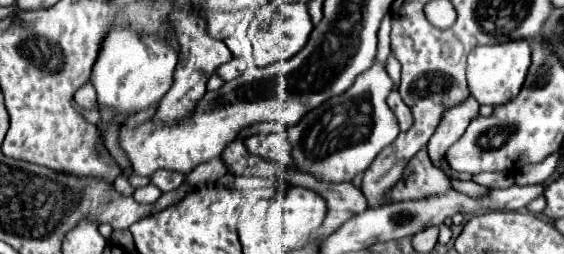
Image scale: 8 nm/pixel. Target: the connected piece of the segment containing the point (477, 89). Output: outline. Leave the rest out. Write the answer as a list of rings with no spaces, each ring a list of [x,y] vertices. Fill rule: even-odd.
[[[526,39],[518,41],[508,41],[502,45],[492,45],[492,47],[476,47],[468,55],[468,87],[472,97],[480,105],[502,105],[512,101],[526,79],[526,73],[530,69],[530,43]]]

